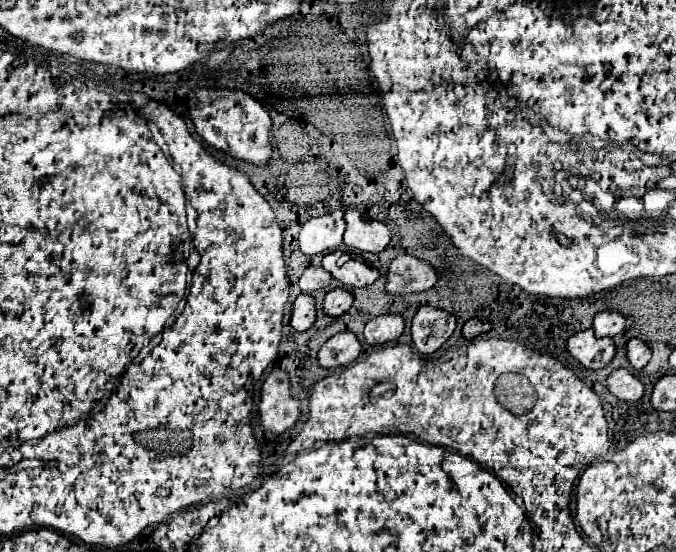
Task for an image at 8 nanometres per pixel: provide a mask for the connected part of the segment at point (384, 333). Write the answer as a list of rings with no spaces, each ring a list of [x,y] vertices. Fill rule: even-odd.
[[[379,315],[365,325],[365,341],[369,345],[385,345],[401,337],[403,333],[403,317],[401,315]]]

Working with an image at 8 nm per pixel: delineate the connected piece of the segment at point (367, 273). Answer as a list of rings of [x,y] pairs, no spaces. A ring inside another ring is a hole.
[[[343,251],[327,253],[321,265],[325,271],[329,271],[335,279],[339,279],[345,287],[351,287],[351,289],[367,287],[379,277],[379,271],[373,265],[361,263]]]

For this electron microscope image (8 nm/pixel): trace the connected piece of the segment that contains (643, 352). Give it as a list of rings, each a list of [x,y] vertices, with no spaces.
[[[629,339],[625,351],[627,351],[627,359],[629,359],[629,363],[631,363],[635,369],[643,369],[643,367],[647,365],[649,357],[651,357],[649,347],[647,347],[641,339]]]

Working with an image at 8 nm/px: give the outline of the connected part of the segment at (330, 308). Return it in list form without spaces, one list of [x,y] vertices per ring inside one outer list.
[[[333,289],[333,291],[329,291],[329,293],[325,295],[323,311],[325,311],[327,315],[337,317],[337,315],[343,315],[343,313],[351,307],[351,303],[353,303],[351,291],[347,291],[347,289]]]

